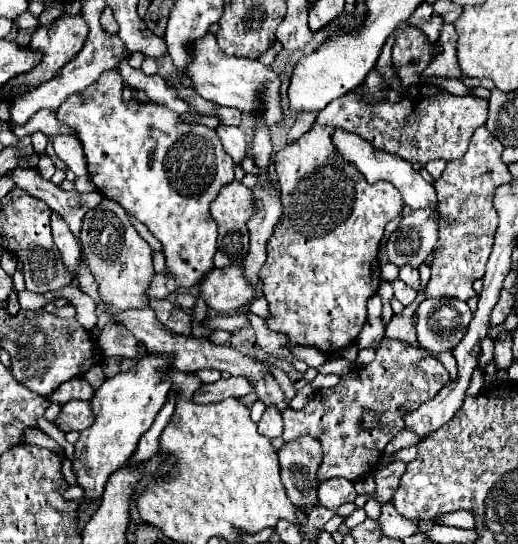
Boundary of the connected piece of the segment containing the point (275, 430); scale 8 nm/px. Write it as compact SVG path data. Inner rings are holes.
M269 404L265 406L265 412L259 420L259 432L265 434L267 438L273 438L273 436L281 436L283 432L283 420L281 420L281 412L275 404Z

